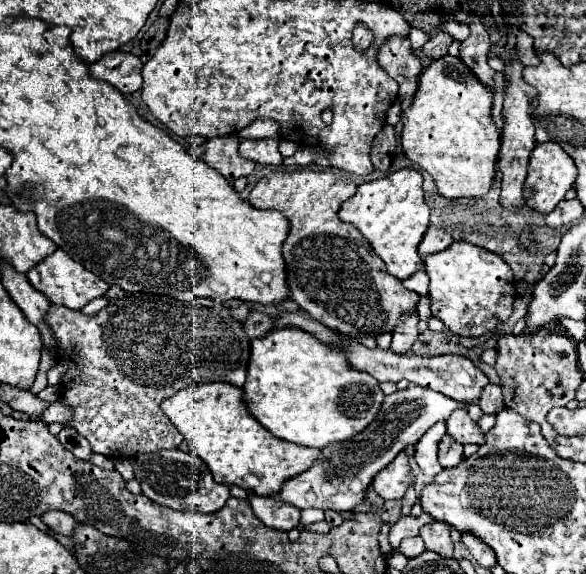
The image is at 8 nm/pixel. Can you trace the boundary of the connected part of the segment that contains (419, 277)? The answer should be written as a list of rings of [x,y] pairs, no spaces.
[[[418,270],[418,272],[412,274],[410,278],[406,278],[402,284],[404,284],[408,290],[416,292],[418,296],[426,296],[426,292],[428,292],[428,276],[426,276],[424,270]]]

